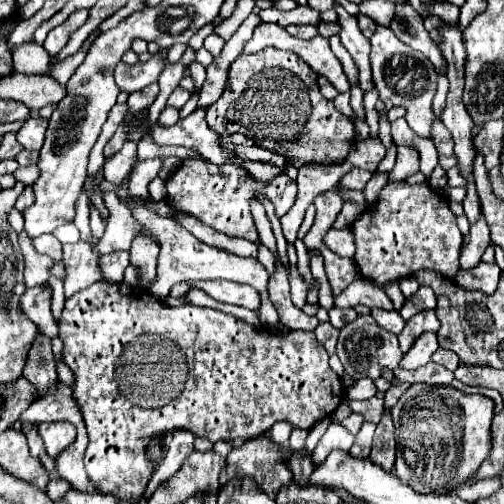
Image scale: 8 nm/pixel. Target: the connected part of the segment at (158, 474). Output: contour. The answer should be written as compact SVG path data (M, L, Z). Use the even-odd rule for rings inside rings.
M176 429L176 431L170 431L166 435L166 443L164 443L166 445L166 455L164 455L162 463L158 465L158 469L154 471L148 483L145 491L147 499L157 489L159 483L166 481L170 475L174 475L174 471L178 471L184 457L194 451L192 443L194 443L194 435L190 431L184 431L184 429L180 429L180 431Z

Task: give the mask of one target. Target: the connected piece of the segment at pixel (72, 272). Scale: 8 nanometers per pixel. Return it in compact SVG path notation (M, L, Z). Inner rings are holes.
M78 241L74 245L64 245L64 267L66 267L64 279L66 297L74 295L84 287L90 287L92 283L104 281L100 253L96 251L94 243Z

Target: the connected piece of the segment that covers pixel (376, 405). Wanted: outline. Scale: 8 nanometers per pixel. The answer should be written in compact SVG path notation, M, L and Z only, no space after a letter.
M378 397L362 401L347 400L346 405L354 413L360 413L367 422L378 423L382 418L382 399L378 399Z

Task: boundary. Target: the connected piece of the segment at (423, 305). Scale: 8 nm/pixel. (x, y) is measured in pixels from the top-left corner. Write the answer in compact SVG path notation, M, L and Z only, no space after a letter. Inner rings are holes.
M436 295L434 297L410 297L406 299L406 303L402 305L400 309L400 315L404 321L408 321L412 315L416 315L418 311L424 311L424 309L434 309L436 307Z

